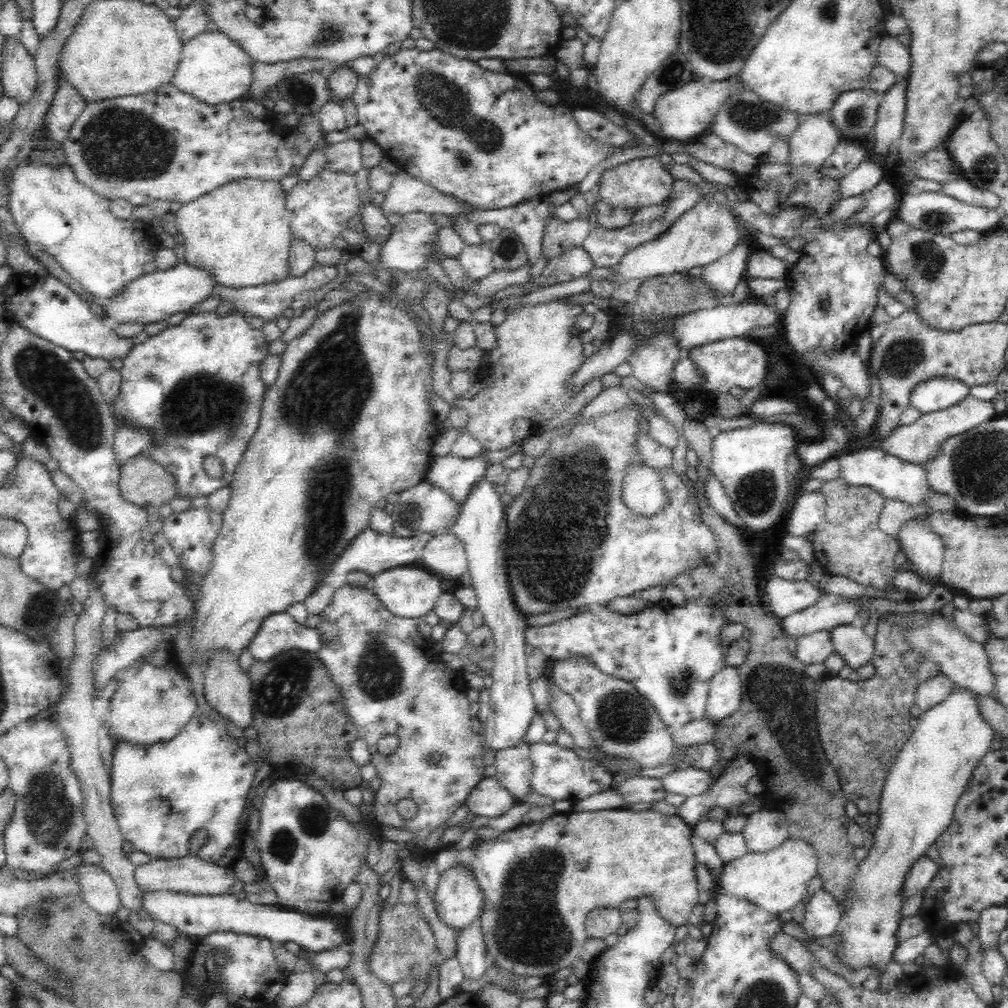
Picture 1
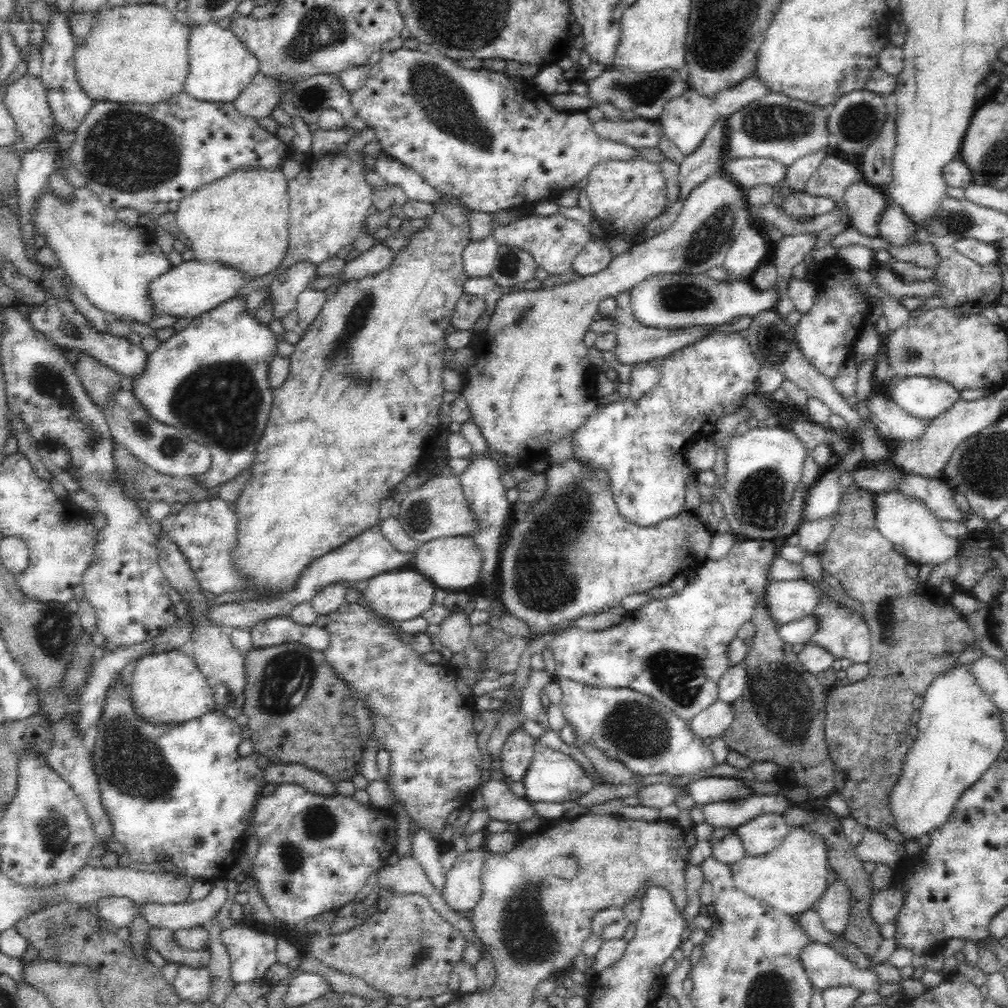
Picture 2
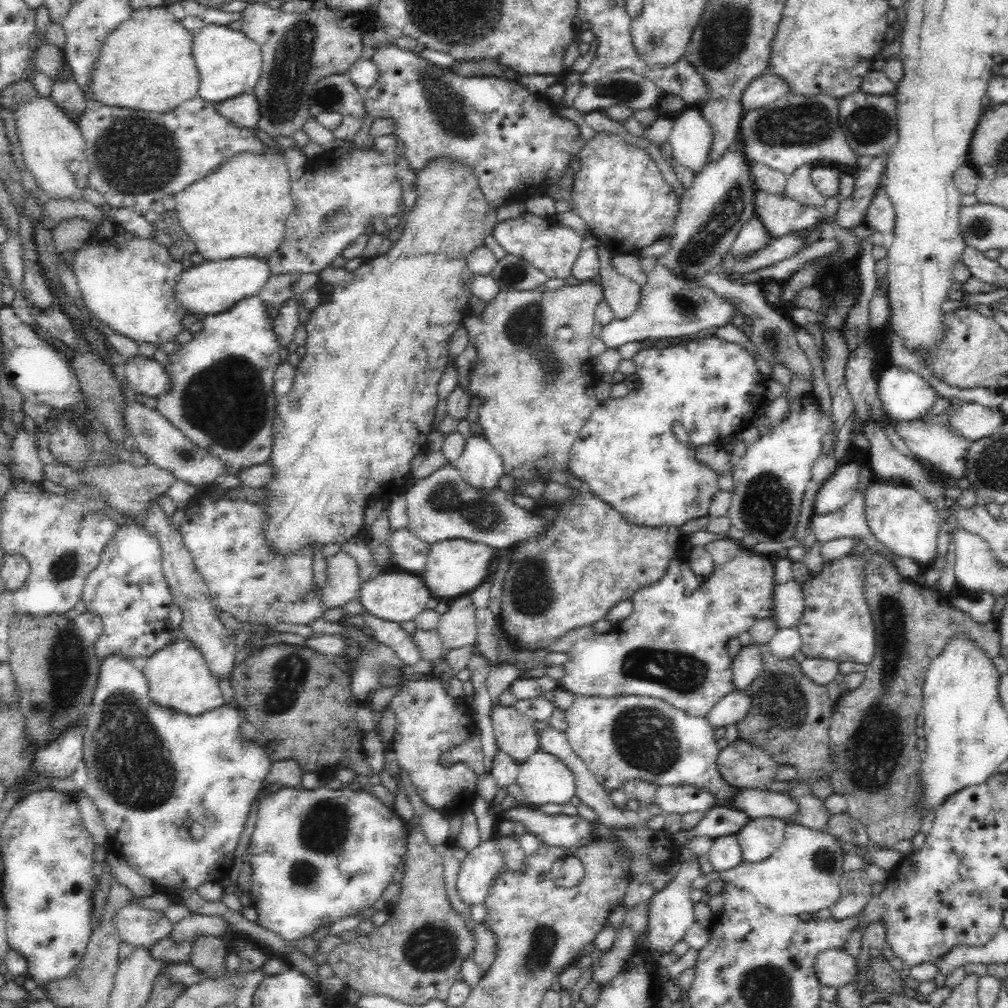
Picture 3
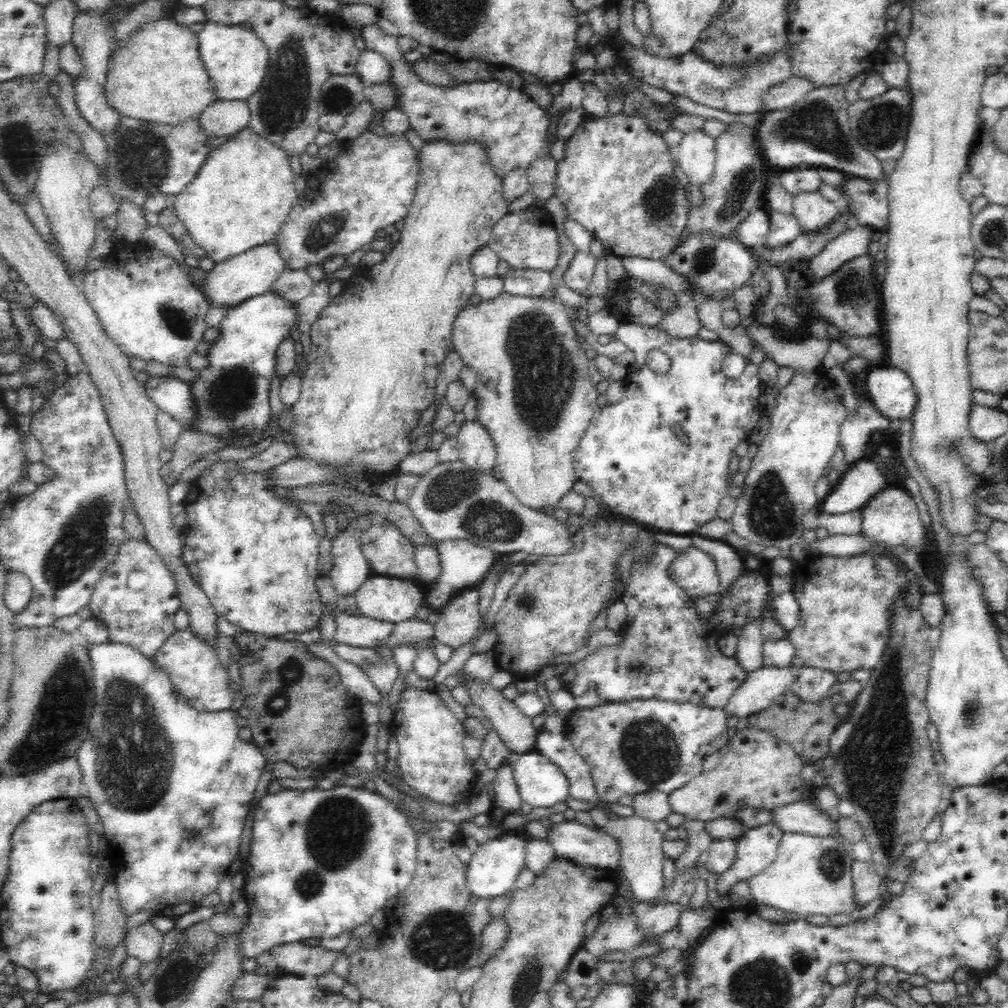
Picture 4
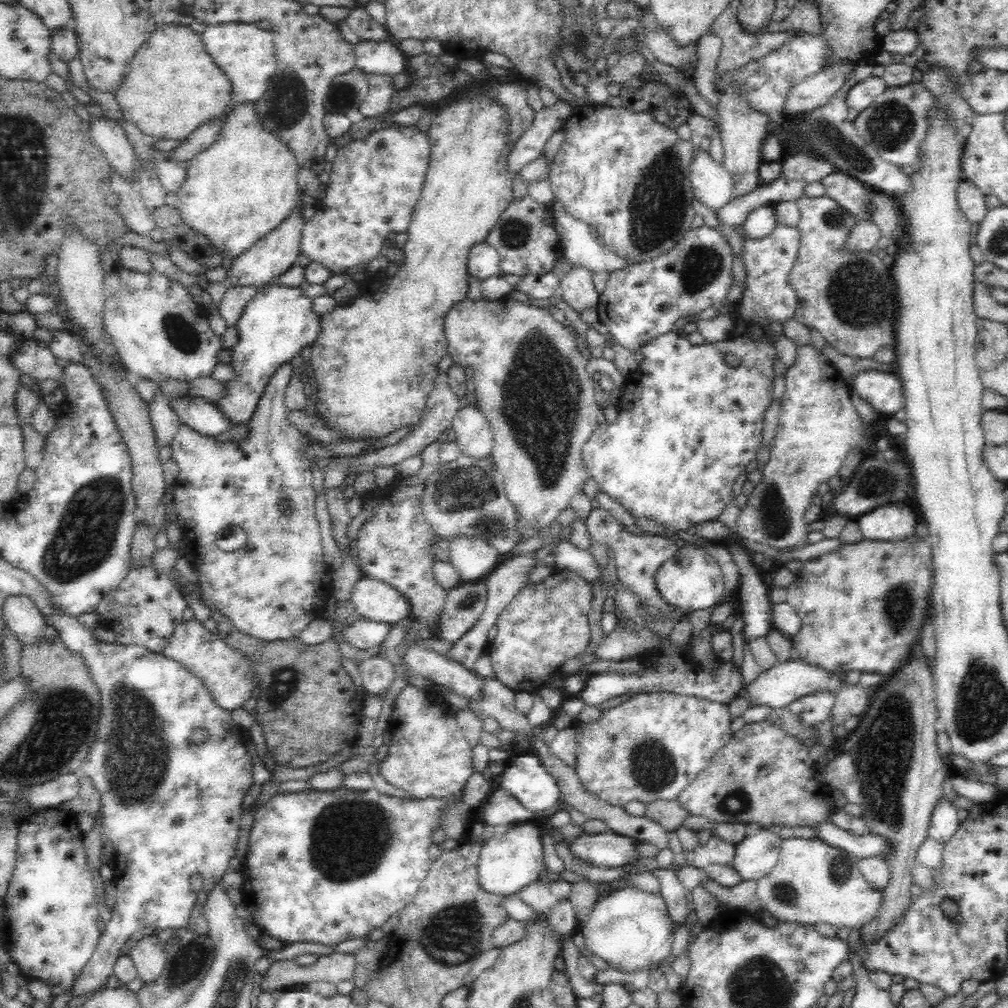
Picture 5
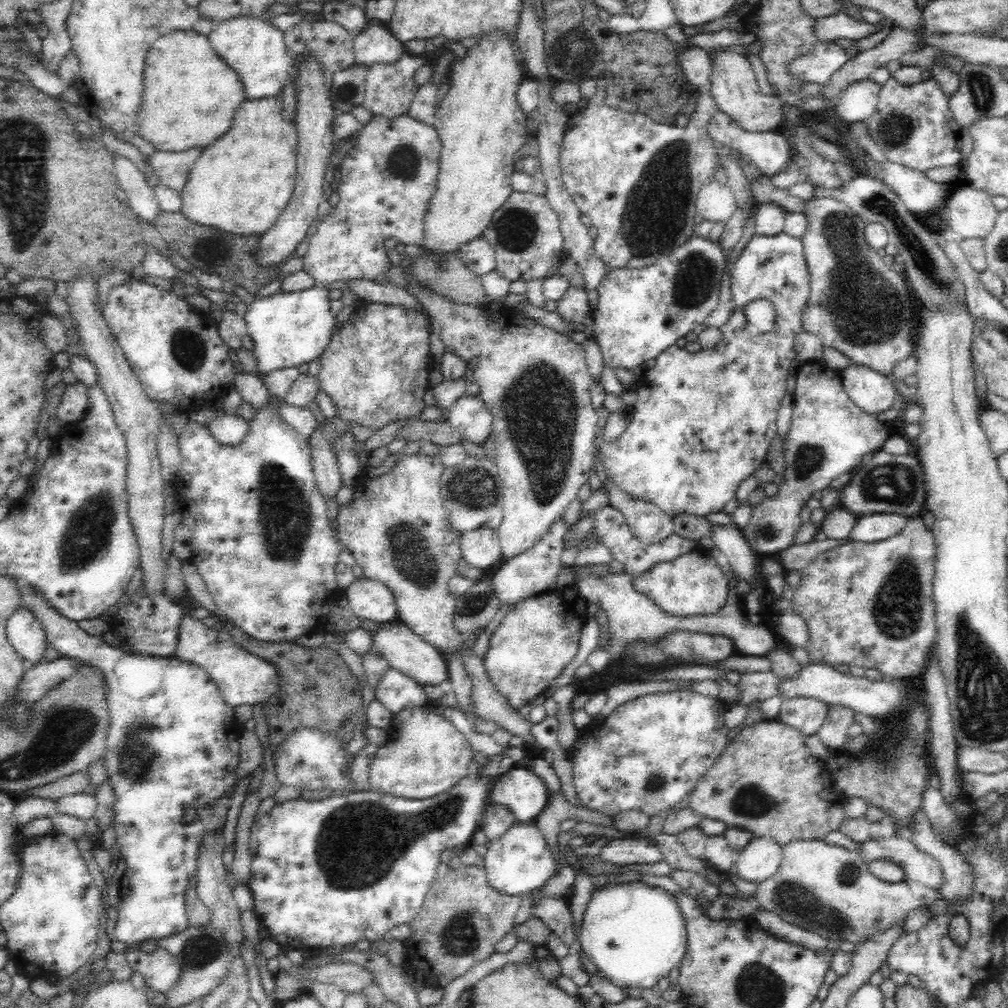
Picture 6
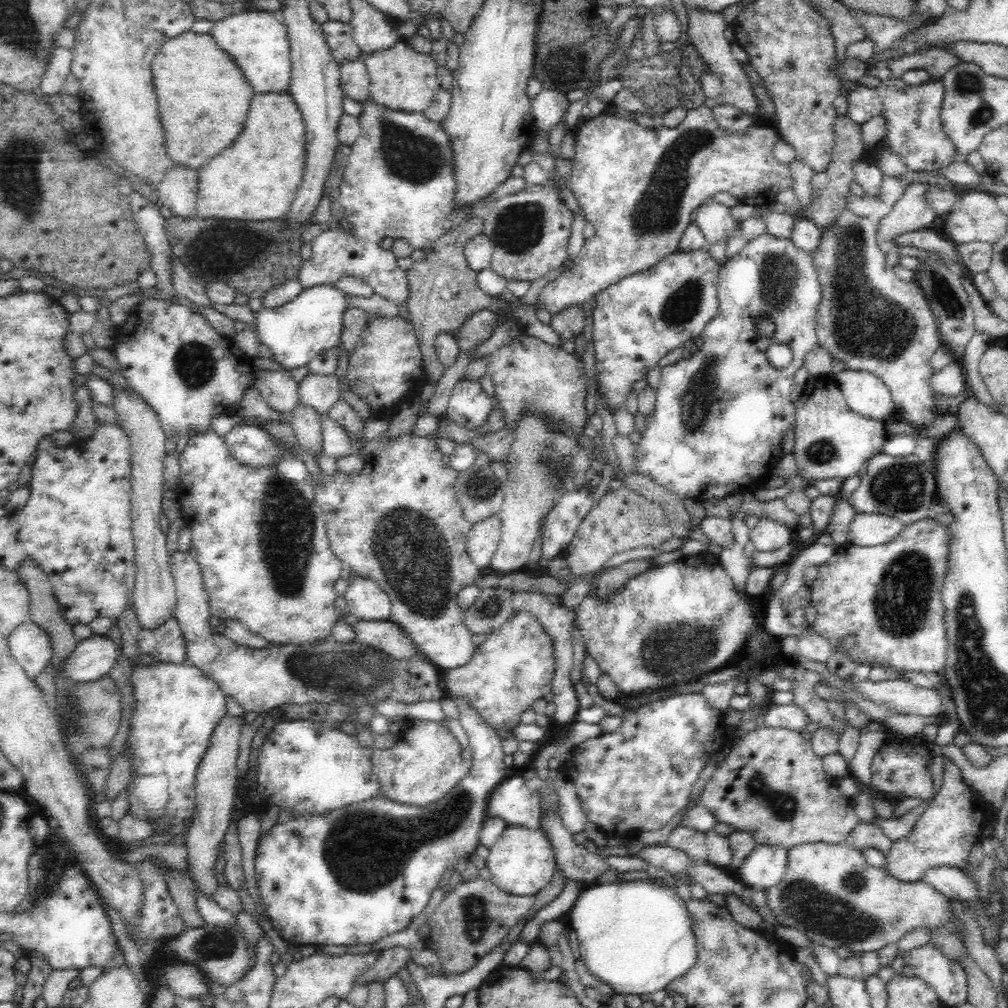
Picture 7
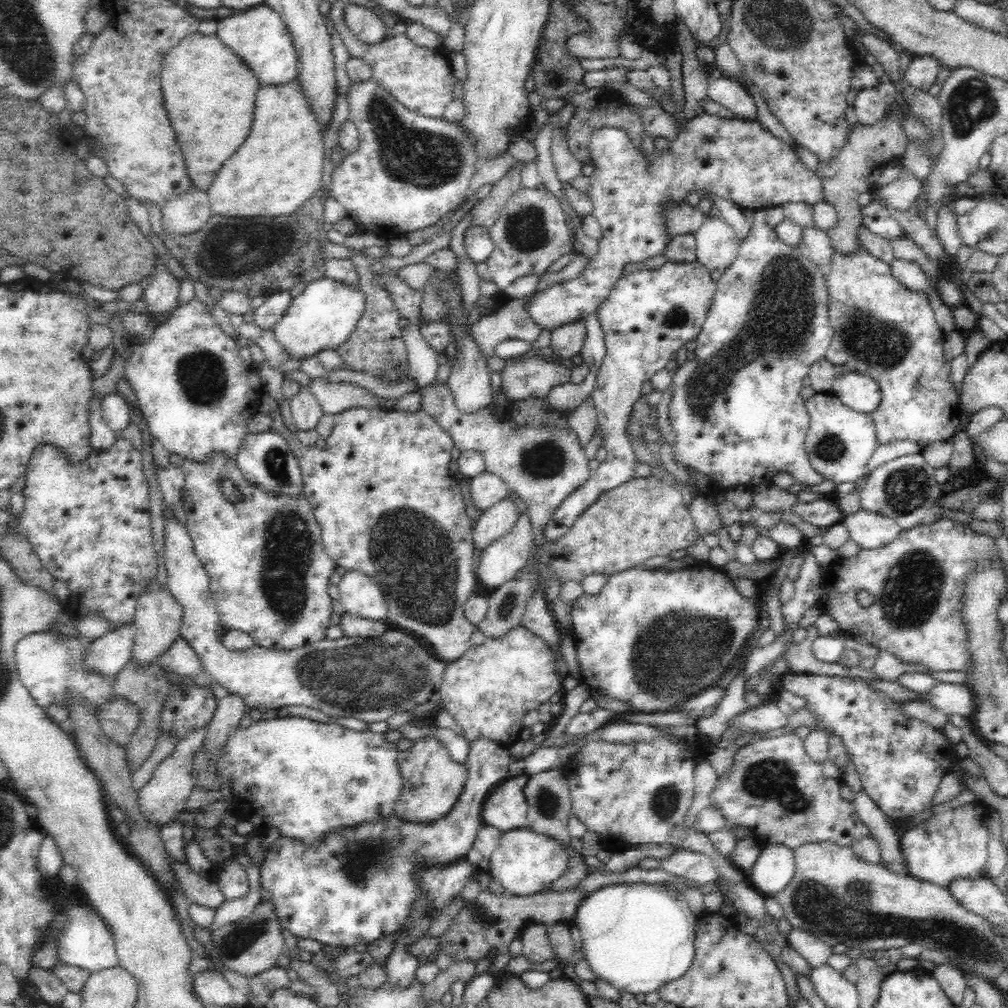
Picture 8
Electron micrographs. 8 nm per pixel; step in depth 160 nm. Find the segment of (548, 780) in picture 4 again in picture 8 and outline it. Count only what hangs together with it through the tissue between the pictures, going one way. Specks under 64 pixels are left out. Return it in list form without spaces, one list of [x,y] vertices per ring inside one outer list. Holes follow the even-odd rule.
[[[514,777],[501,782],[488,795],[481,817],[485,825],[497,827],[502,833],[527,827],[525,794]]]

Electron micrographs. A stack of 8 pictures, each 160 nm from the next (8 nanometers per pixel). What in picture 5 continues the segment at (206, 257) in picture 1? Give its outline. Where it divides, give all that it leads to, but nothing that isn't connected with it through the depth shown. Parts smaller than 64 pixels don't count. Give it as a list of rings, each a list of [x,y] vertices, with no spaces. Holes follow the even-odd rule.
[[[236,103],[227,114],[225,125],[220,129],[216,142],[188,161],[186,180],[177,192],[176,207],[183,222],[223,254],[222,266],[228,270],[233,260],[249,250],[260,238],[282,224],[284,218],[297,209],[298,161],[292,149],[266,129],[254,109],[254,103]]]

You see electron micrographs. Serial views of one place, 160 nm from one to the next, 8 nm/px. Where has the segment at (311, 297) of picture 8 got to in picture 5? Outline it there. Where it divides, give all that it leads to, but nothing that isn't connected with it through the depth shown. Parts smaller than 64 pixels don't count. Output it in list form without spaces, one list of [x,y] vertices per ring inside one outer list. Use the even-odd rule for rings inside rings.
[[[272,284],[263,288],[246,304],[235,324],[238,344],[230,349],[233,360],[229,365],[234,369],[236,378],[224,382],[226,394],[214,402],[222,413],[226,413],[230,423],[246,424],[272,374],[280,366],[290,363],[303,348],[315,344],[314,340],[318,338],[321,329],[320,318],[312,309],[310,298],[303,294],[301,288]]]

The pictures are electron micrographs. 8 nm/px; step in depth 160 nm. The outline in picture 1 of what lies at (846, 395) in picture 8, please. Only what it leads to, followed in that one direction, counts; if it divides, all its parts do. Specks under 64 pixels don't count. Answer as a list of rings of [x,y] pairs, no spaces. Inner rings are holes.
[[[936,376],[914,386],[909,396],[910,406],[921,414],[944,410],[962,402],[969,395],[969,386],[954,378]]]

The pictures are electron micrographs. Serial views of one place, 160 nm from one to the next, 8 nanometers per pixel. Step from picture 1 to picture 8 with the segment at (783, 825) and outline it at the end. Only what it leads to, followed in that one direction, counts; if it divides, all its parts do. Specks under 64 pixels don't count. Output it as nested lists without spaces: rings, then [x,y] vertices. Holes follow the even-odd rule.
[[[767,845],[744,875],[754,889],[765,896],[773,896],[788,886],[794,870],[792,849],[783,845]]]

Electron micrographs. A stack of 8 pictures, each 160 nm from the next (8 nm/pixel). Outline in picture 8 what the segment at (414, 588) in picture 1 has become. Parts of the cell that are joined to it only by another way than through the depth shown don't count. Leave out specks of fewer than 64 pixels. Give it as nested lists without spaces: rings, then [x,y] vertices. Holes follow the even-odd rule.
[[[347,571],[337,584],[339,599],[346,613],[386,621],[387,602],[379,583],[360,571]]]

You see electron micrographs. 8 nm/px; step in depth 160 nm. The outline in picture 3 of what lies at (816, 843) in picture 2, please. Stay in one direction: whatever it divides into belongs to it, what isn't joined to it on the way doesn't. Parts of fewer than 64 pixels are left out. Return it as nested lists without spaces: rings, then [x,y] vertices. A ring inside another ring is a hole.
[[[791,823],[786,826],[783,844],[766,860],[742,862],[730,870],[714,874],[714,878],[726,883],[730,882],[742,890],[750,891],[754,899],[773,910],[774,913],[797,916],[803,912],[816,913],[822,908],[830,908],[840,898],[840,878],[844,873],[842,872],[844,855],[832,834]]]

